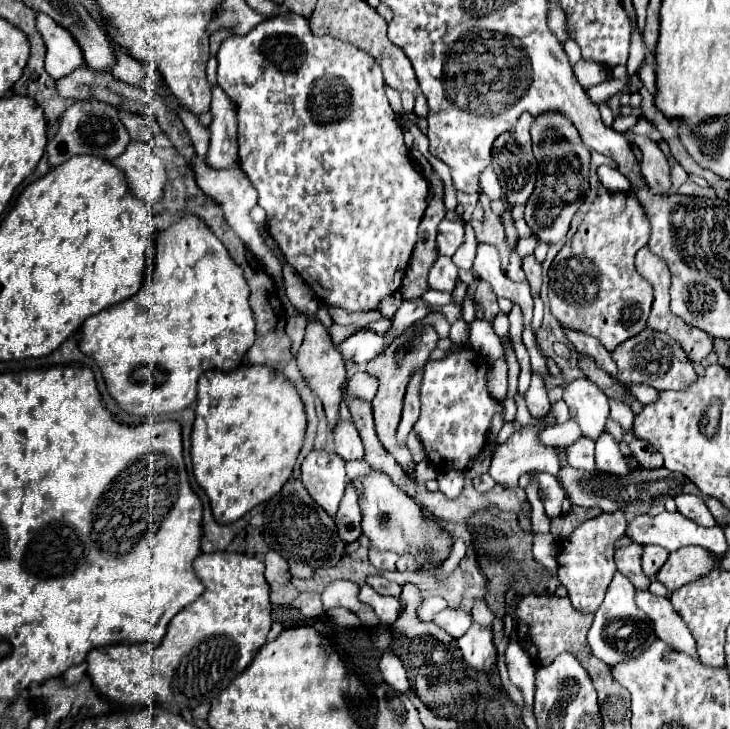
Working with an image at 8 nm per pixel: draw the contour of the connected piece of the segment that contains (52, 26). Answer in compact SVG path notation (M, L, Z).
M37 13L37 29L43 35L43 41L47 45L45 71L55 81L71 75L75 69L85 65L83 51L67 29L57 25L45 13Z

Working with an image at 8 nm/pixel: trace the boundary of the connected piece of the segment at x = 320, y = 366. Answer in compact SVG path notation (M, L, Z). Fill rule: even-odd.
M309 319L307 321L305 339L303 339L295 359L297 359L297 367L299 367L305 383L323 401L323 409L325 409L325 415L327 415L327 421L329 421L329 435L331 435L335 431L335 425L341 421L341 417L339 417L339 403L341 403L343 385L347 381L347 373L345 373L345 361L343 361L339 349L333 345L327 329L317 319Z

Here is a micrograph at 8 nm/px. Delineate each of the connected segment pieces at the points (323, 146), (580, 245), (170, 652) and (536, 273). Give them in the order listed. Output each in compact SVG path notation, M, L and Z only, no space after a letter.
M289 13L285 17L273 17L259 23L253 31L241 37L225 39L219 47L219 65L217 81L221 89L231 97L239 111L239 165L251 179L253 187L259 193L259 205L267 211L267 229L277 239L287 261L299 271L299 275L313 287L315 297L329 307L339 307L345 311L377 311L379 303L391 297L403 283L407 275L413 247L417 243L417 231L423 221L427 199L429 199L429 181L415 167L409 147L403 139L403 129L389 105L389 99L383 91L383 75L375 59L365 51L343 43L333 37L317 37L311 33L309 19L299 13Z
M599 189L599 201L589 209L575 237L557 253L549 269L551 313L567 329L597 337L607 351L645 329L653 291L635 271L635 253L649 241L649 221L631 193Z
M215 551L201 553L195 559L195 573L205 585L205 593L187 605L187 609L179 611L163 637L163 641L153 647L147 645L107 645L101 649L93 649L87 655L87 673L93 683L105 693L109 699L125 705L145 705L149 701L157 701L171 711L179 711L183 707L197 707L201 703L209 703L215 699L243 669L251 663L253 655L267 641L267 633L271 629L271 601L269 601L269 585L265 581L265 565L257 557L249 557L245 553L235 551Z
M533 255L525 257L523 271L527 275L527 281L529 281L529 287L531 287L531 295L537 297L539 289L541 289L541 265L539 265L539 261Z

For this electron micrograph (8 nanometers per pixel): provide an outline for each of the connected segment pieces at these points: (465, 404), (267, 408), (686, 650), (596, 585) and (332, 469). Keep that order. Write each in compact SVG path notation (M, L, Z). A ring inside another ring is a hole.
M461 347L445 359L427 361L427 367L423 371L423 381L419 387L421 415L413 431L421 439L429 461L441 471L451 471L451 469L465 471L471 465L471 461L475 461L483 451L493 415L503 411L503 405L497 399L493 399L491 393L487 391L487 371L489 371L489 363L471 347Z
M241 365L231 371L209 369L199 377L195 425L191 433L193 475L211 499L213 515L219 523L231 523L255 505L271 499L291 479L293 465L307 433L307 413L295 385L267 365Z
M637 591L635 601L637 607L651 617L655 625L655 635L661 641L667 641L667 645L671 645L671 649L675 649L677 653L689 655L695 661L699 659L693 635L689 633L683 619L675 613L667 597L655 597L649 591Z
M621 511L603 513L595 519L583 521L573 529L573 533L567 539L559 541L559 581L567 589L567 595L575 609L583 613L595 613L595 609L599 609L599 605L603 603L611 577L617 573L615 543L625 535L625 529L627 521Z
M311 451L301 463L301 481L317 505L331 517L339 511L339 501L347 487L345 461L337 453Z

